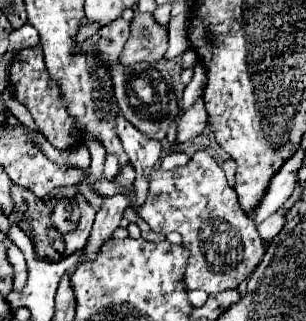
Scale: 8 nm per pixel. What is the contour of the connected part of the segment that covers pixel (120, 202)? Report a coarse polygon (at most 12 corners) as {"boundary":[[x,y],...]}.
{"boundary":[[128,196],[104,198],[84,248],[84,260],[94,260],[120,228]]}

